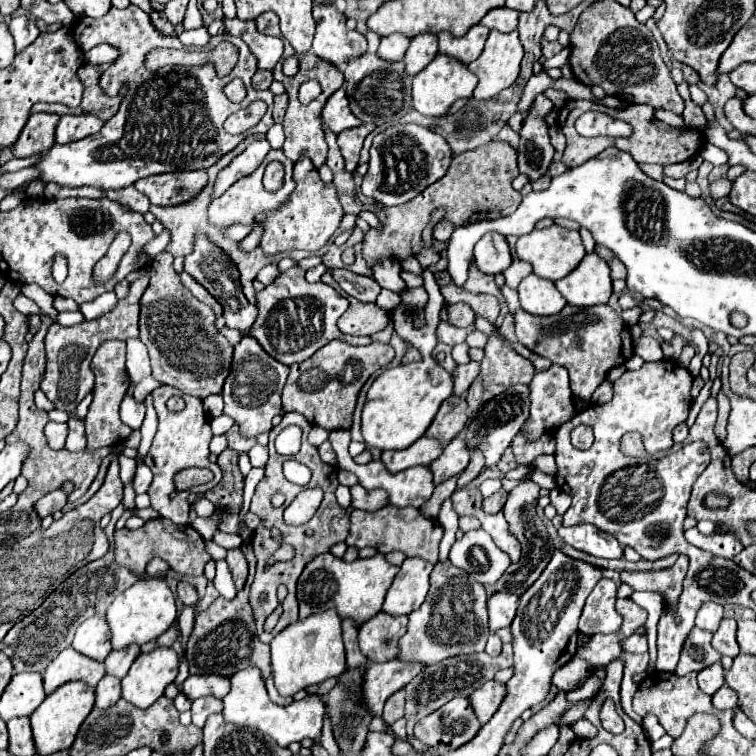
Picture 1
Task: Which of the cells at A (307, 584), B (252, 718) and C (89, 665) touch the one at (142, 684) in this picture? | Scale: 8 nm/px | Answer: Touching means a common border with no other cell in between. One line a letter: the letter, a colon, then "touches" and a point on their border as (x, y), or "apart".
A: apart
B: apart
C: apart

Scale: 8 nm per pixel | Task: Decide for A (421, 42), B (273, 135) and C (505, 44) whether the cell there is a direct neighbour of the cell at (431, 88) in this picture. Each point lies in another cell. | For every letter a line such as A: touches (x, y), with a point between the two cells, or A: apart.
A: touches (424, 66)
B: apart
C: touches (476, 77)

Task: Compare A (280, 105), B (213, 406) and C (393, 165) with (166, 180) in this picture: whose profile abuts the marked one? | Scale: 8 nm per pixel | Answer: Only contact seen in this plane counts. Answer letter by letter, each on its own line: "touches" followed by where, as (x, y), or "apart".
A: apart
B: apart
C: apart

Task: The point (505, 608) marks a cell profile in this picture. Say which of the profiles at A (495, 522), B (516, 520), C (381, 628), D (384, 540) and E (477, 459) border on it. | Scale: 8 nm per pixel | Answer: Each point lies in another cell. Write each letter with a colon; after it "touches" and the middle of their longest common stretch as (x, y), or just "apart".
A: apart
B: touches (504, 592)
C: apart
D: apart
E: apart

